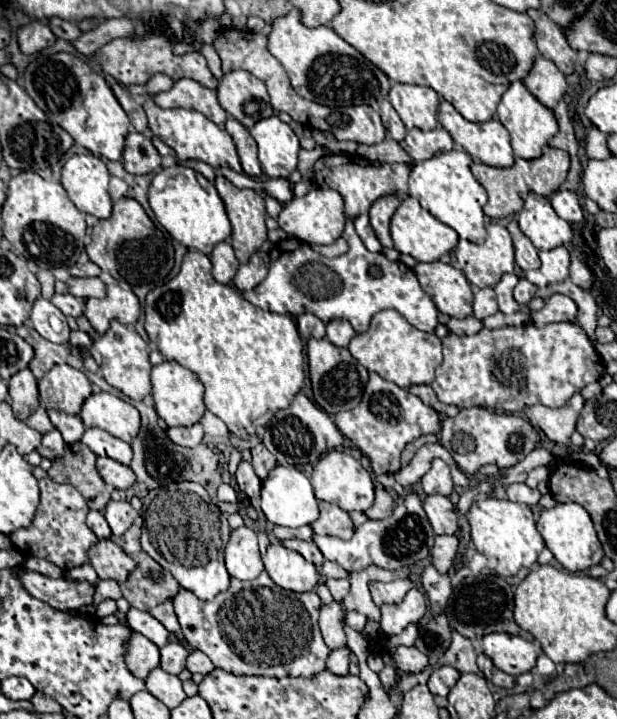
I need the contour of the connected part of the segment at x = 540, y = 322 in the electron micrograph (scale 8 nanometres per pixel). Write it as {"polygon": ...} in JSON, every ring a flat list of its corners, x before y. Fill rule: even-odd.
{"polygon":[[553,294,543,310,531,312,533,326,547,326,551,322,573,322,577,316,577,304,565,294]]}

